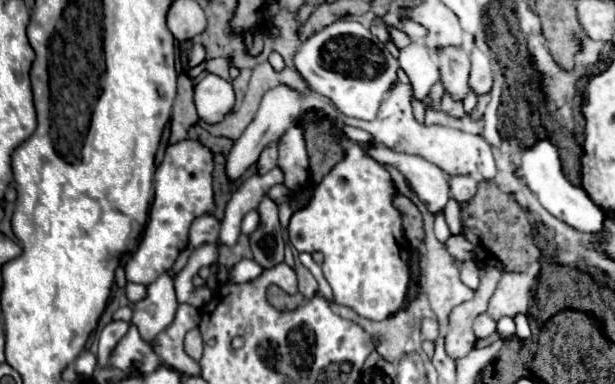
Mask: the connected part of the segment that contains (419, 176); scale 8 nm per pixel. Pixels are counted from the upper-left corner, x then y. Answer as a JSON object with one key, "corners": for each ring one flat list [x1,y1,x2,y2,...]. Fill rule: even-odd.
{"corners":[[387,146,369,148,371,158,375,158,379,164,393,164,401,174,413,184,417,190,419,200,427,206,427,210,433,216,439,216,445,212,445,206,449,202,449,182,441,168,427,162,421,156,409,156,393,152]]}

